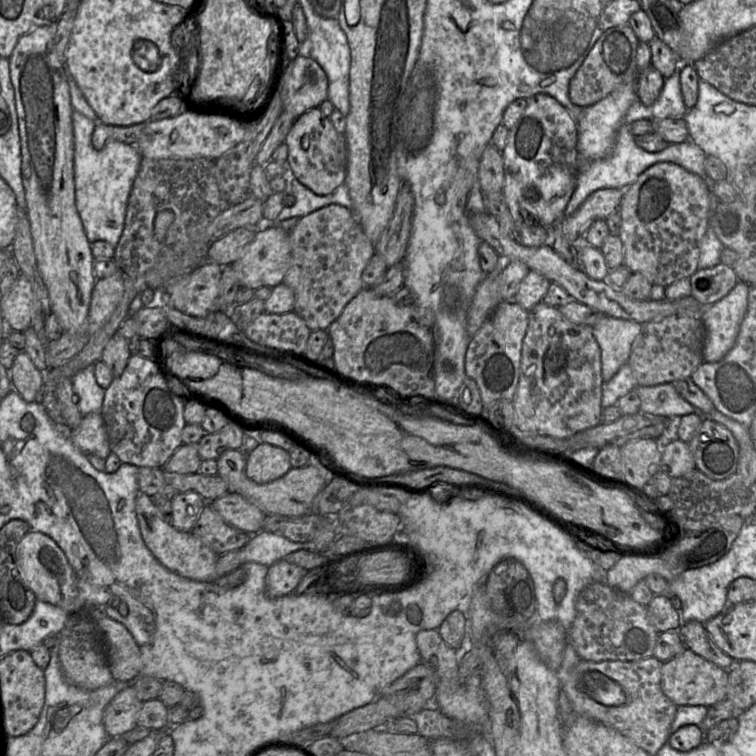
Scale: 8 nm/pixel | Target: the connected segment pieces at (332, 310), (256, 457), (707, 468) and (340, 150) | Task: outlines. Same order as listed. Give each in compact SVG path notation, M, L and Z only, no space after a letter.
M329 204L299 218L289 231L291 262L283 282L292 289L295 297L293 312L298 314L311 331L327 330L345 306L364 288L362 273L374 255L374 245L365 235L357 216L339 204Z
M260 442L246 457L245 473L258 484L274 481L292 468L289 452L267 443Z
M704 418L688 445L695 468L710 479L723 480L736 471L739 445L722 424Z
M319 107L304 112L294 120L285 144L288 147L287 163L295 178L315 194L330 194L344 183L347 171L346 140Z

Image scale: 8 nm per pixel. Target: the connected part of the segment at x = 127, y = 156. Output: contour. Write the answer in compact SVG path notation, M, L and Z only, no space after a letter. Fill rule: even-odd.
M72 113L74 130L74 183L76 207L90 243L102 240L114 248L125 225L128 199L138 174L142 156L136 145L121 141L108 142L101 150L92 145L97 123L82 113Z

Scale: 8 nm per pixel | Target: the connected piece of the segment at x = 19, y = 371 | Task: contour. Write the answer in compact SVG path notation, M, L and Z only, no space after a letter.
M19 351L9 371L12 387L26 402L39 399L45 382L45 374L38 370L30 357Z

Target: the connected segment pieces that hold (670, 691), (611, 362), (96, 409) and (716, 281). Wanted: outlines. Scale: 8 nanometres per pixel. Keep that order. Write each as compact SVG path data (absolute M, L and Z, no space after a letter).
M688 648L664 662L661 668L661 689L677 707L697 705L710 707L726 698L727 686L728 670L705 660Z
M604 315L592 327L601 350L602 379L608 382L627 363L643 325L637 321Z
M94 365L82 369L71 380L81 415L84 417L90 413L101 413L105 390L95 379Z
M719 263L698 269L691 277L692 296L702 307L708 307L725 297L739 282L732 266Z

